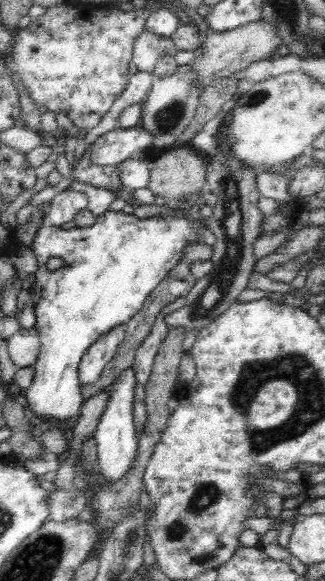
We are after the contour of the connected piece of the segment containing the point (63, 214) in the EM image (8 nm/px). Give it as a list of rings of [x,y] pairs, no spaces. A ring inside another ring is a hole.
[[[68,189],[55,195],[47,210],[47,220],[53,226],[60,228],[65,223],[75,220],[75,217],[88,207],[85,194]]]

